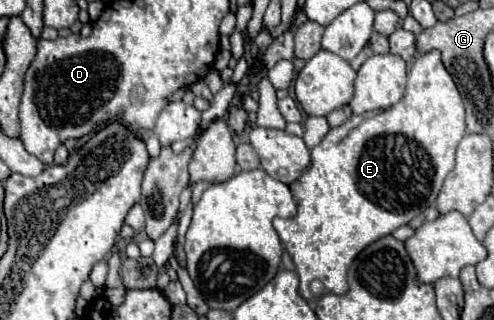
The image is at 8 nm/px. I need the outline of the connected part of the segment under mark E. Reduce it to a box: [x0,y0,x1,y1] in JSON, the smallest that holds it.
[274,51,466,299]

